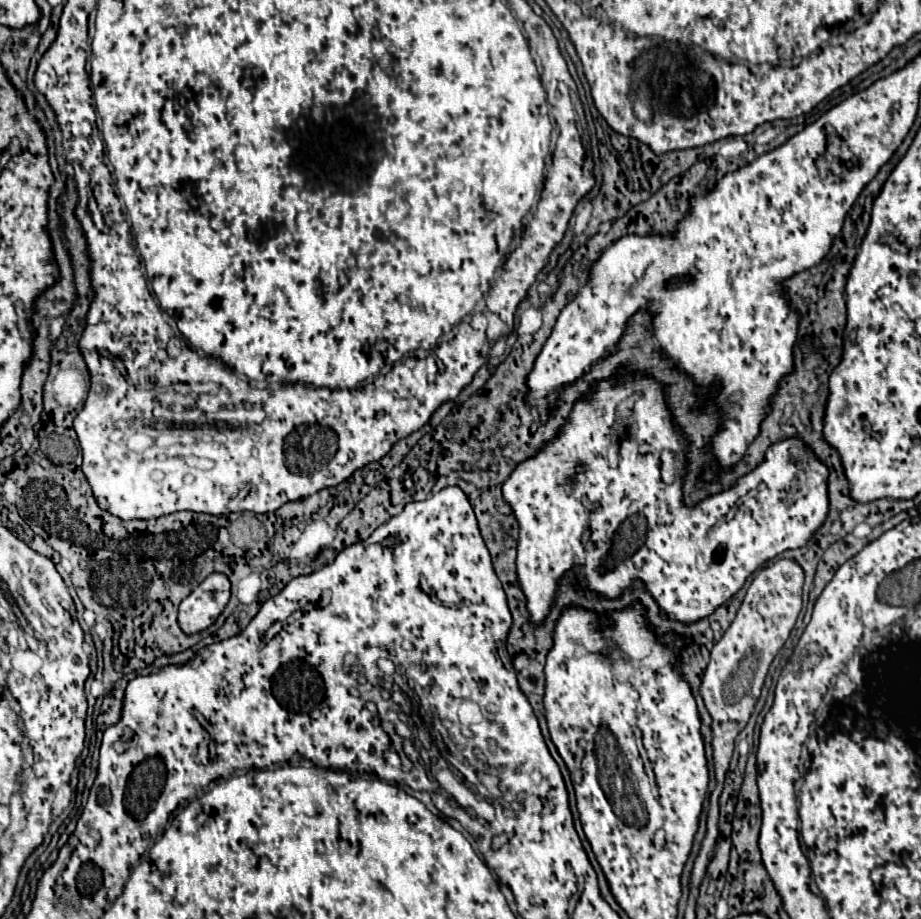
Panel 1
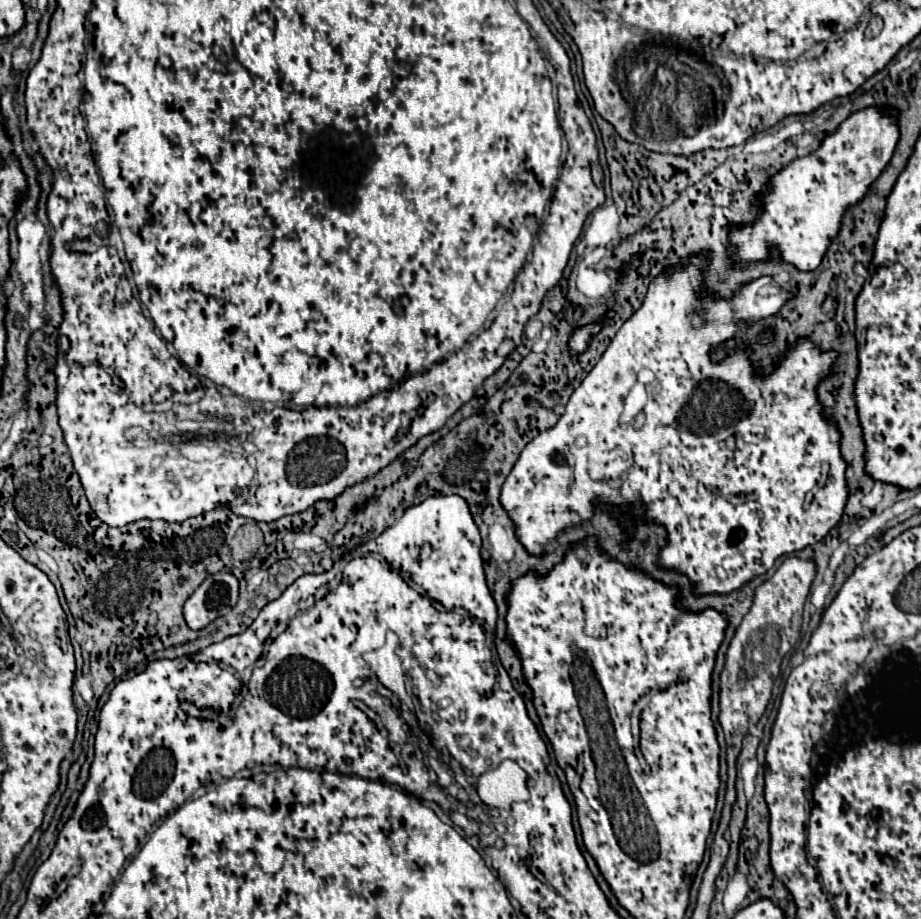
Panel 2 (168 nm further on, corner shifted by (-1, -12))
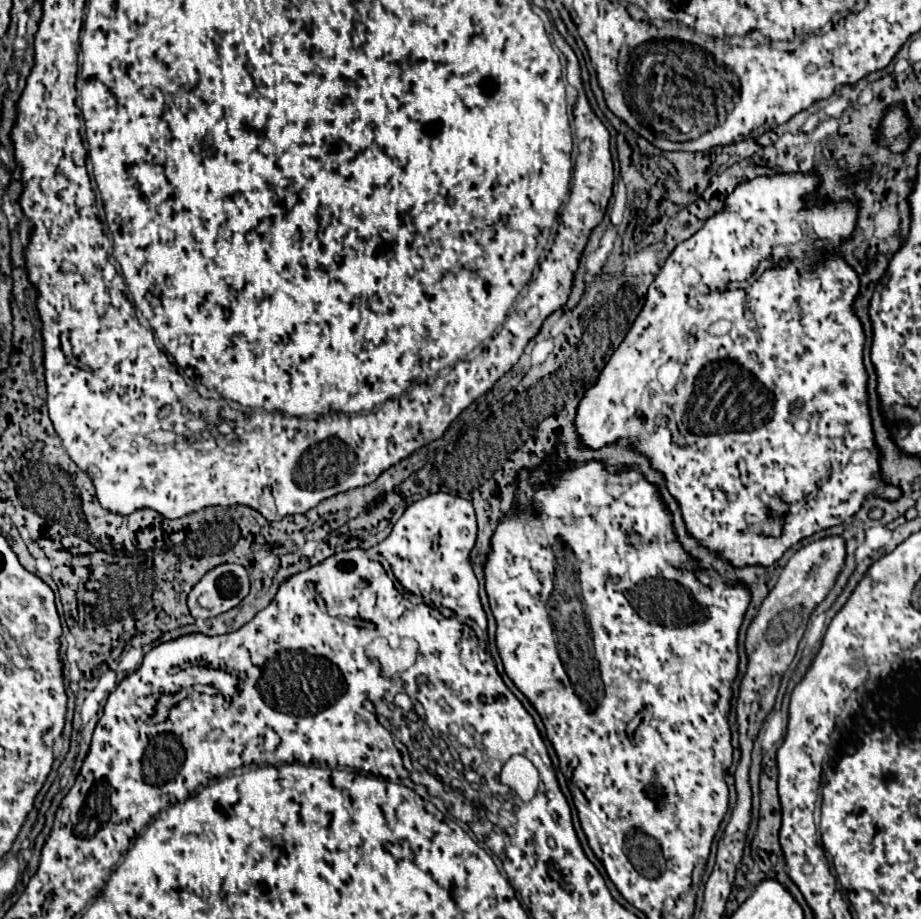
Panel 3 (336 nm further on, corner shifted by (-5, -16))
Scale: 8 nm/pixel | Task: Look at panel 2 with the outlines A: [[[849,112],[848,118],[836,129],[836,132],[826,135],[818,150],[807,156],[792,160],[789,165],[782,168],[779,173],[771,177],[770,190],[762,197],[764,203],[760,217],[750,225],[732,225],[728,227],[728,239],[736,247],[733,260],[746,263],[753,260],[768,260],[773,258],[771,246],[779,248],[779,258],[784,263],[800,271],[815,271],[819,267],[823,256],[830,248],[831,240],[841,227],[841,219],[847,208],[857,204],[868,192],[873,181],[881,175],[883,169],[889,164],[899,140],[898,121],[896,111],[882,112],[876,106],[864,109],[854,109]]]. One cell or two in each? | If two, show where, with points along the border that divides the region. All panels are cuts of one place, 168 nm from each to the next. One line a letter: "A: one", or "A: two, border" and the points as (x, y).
A: one

